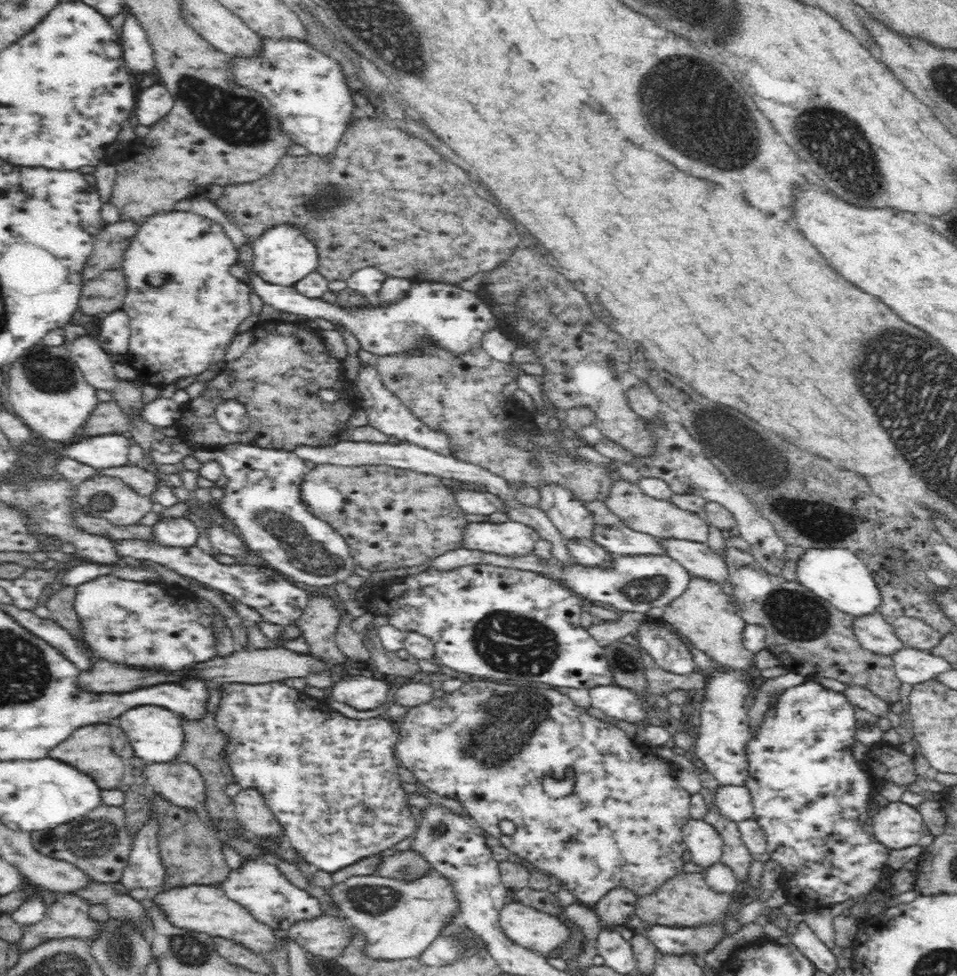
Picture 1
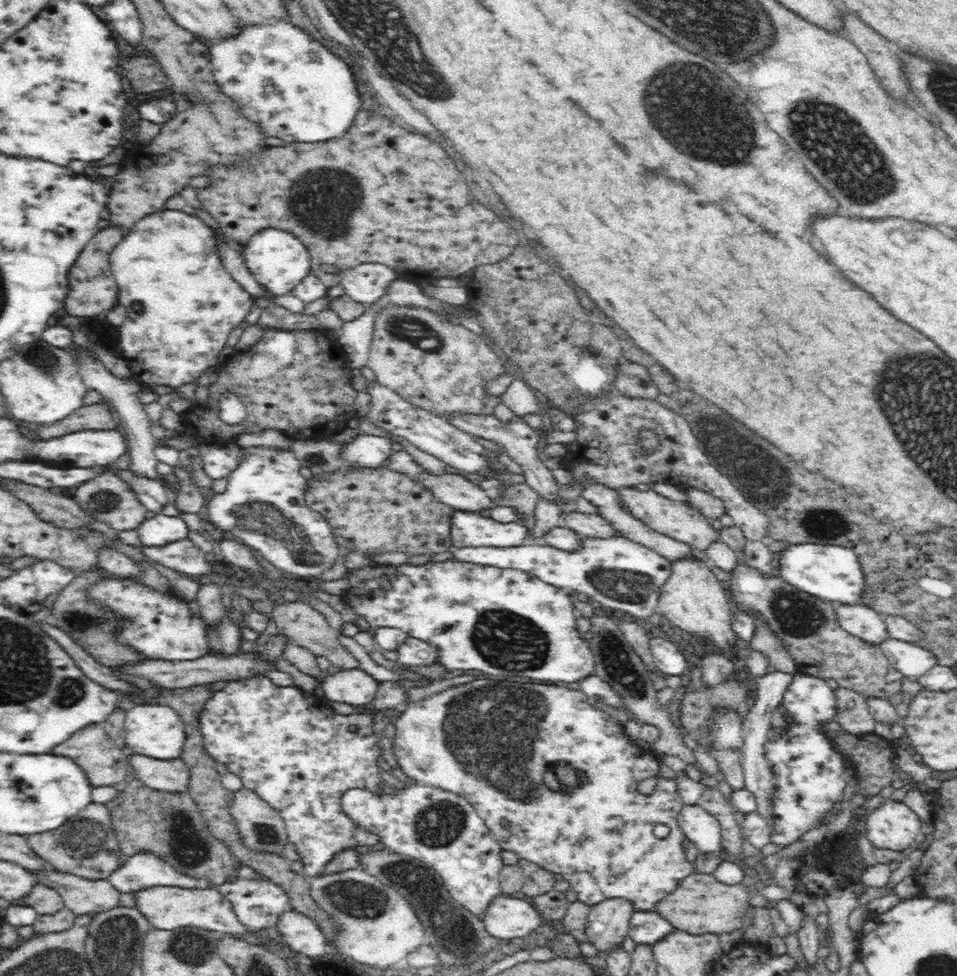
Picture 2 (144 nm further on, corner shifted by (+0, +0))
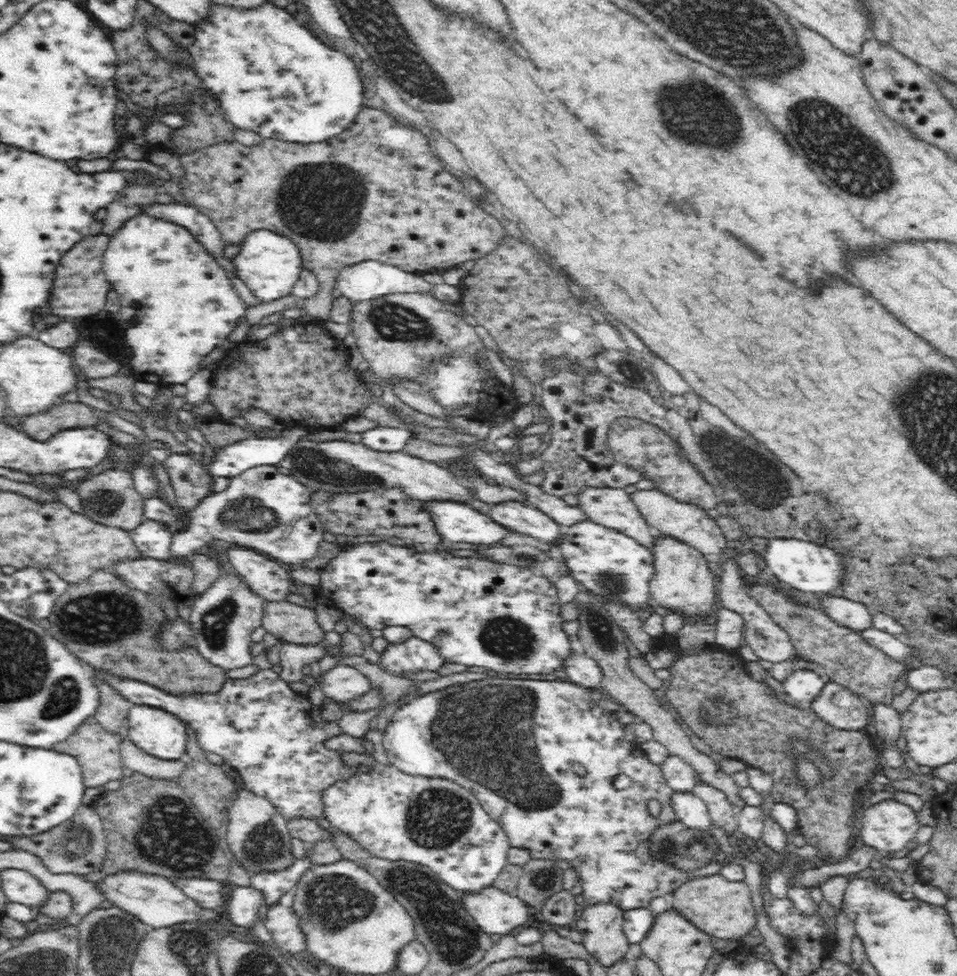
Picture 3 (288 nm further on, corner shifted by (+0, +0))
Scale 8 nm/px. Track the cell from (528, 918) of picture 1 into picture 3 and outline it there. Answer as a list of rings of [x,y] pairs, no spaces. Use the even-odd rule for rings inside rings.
[[[486,888],[474,896],[464,894],[462,902],[468,916],[488,934],[510,934],[518,926],[526,926],[530,920],[528,904],[516,894],[498,888]]]

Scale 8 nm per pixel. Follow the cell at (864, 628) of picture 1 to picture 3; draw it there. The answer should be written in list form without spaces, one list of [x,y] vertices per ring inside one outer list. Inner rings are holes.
[[[818,596],[814,600],[838,626],[850,628],[854,632],[864,632],[874,628],[874,616],[870,616],[870,608],[866,604],[854,602],[846,596]]]

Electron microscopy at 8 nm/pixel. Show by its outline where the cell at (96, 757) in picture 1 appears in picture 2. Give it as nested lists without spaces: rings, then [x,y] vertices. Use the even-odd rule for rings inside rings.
[[[90,724],[82,730],[78,730],[74,736],[70,736],[70,740],[66,740],[66,744],[60,744],[58,748],[54,748],[52,754],[72,758],[86,772],[92,788],[100,788],[100,786],[114,788],[114,784],[124,782],[132,776],[130,758],[124,756],[124,752],[114,744],[114,740],[108,736],[104,724]]]

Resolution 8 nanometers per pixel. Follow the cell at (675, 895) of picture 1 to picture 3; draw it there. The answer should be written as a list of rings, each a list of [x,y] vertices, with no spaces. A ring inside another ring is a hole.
[[[722,874],[688,880],[682,888],[678,888],[670,896],[670,910],[674,910],[684,920],[688,920],[700,932],[706,932],[708,936],[716,936],[720,940],[740,942],[740,938],[748,934],[752,928],[756,928],[758,922],[758,914],[750,898],[748,884],[730,882]]]

